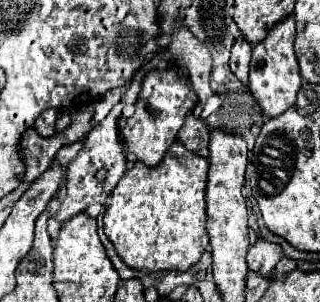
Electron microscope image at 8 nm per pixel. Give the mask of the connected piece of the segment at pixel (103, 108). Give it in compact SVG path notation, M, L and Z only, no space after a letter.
M114 89L114 91L110 91L110 93L106 93L98 103L96 103L96 115L94 115L94 123L98 123L98 121L102 121L106 115L108 115L108 111L118 103L122 99L122 91L120 89Z

